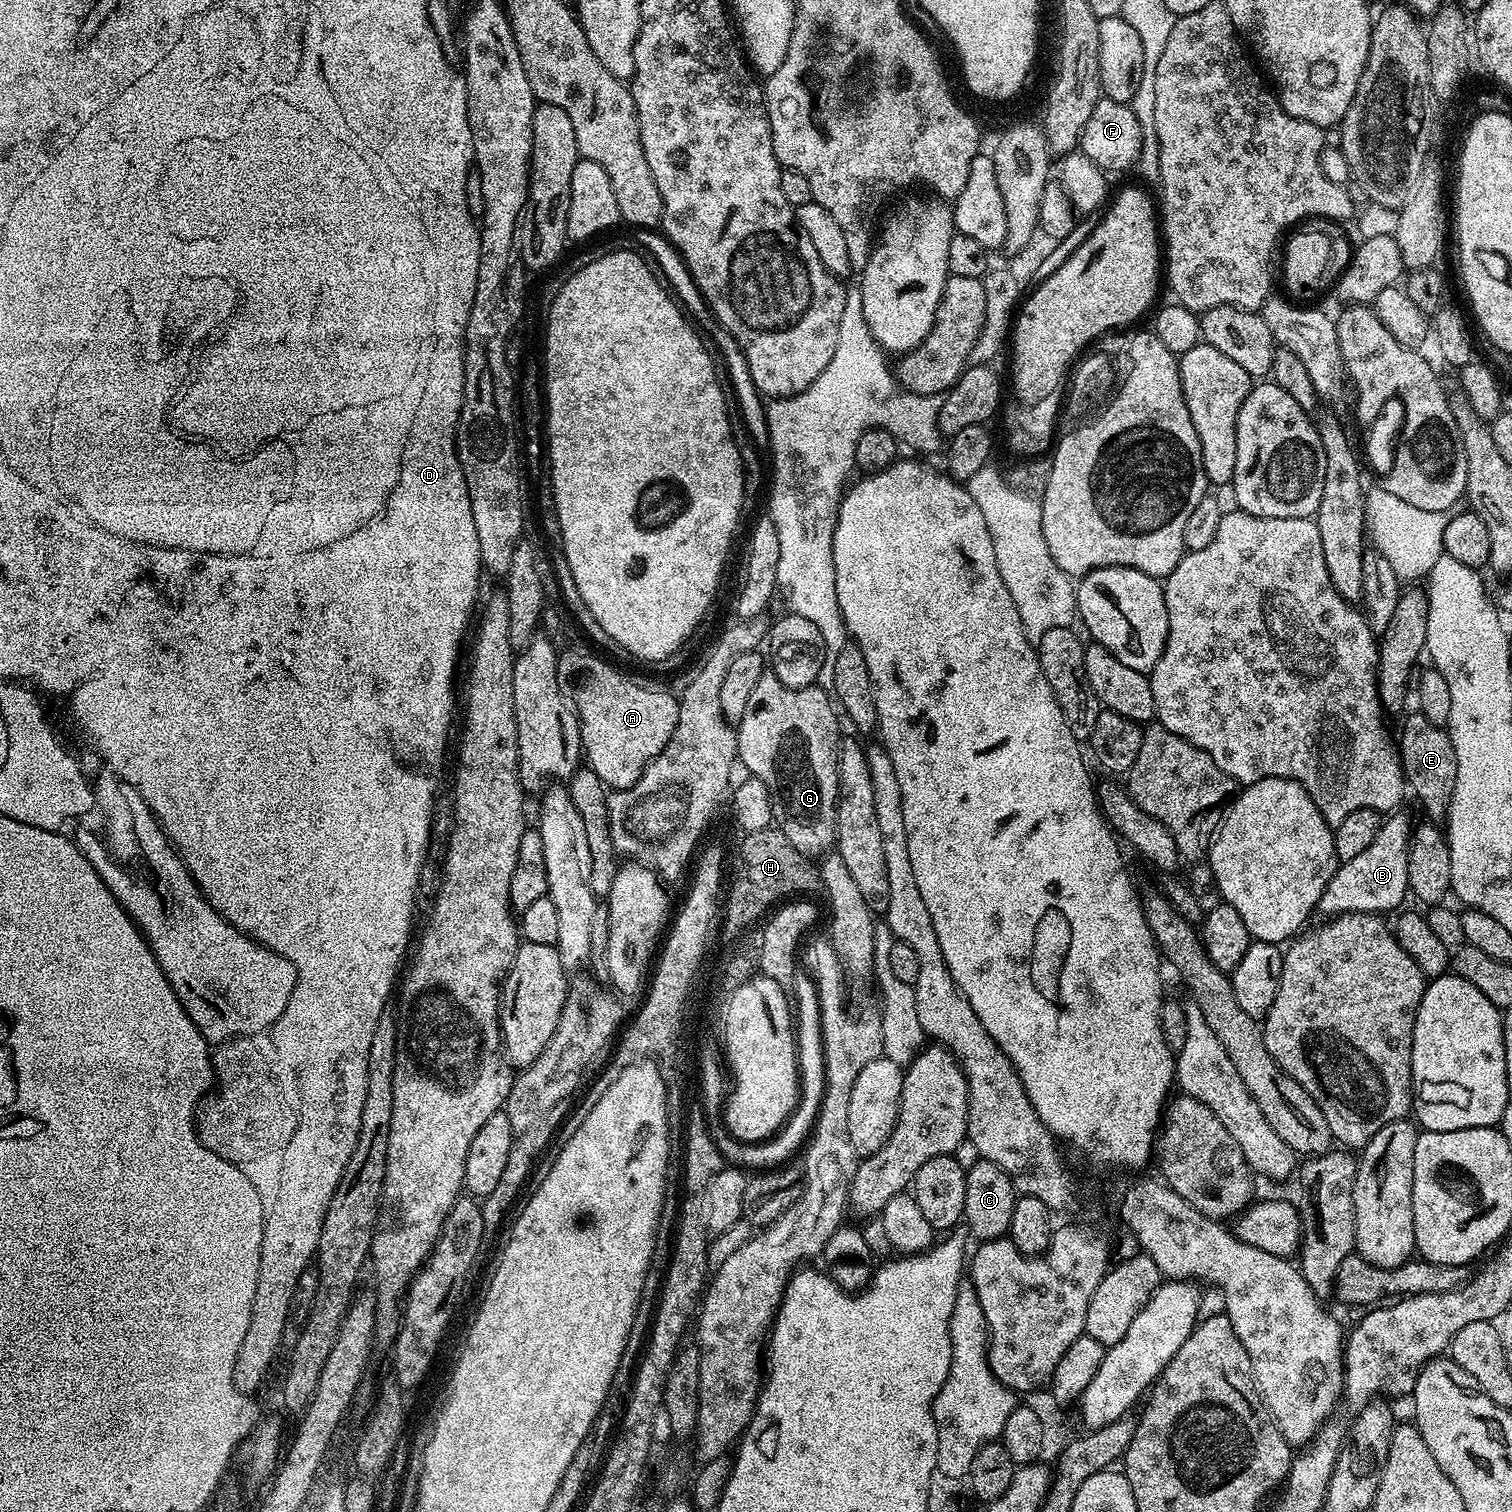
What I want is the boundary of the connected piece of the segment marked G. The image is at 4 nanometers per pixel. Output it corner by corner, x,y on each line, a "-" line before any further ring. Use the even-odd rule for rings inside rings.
766,674
758,678
758,683
750,694
750,703
746,705
746,714
742,714
734,728
739,763
745,764
749,768
747,771
757,776
766,786
772,803
775,827
786,834
792,845
809,858
823,857
836,842
836,803
840,793
838,758
842,739
836,716
838,717
837,709
825,689
819,686
782,686
776,676

